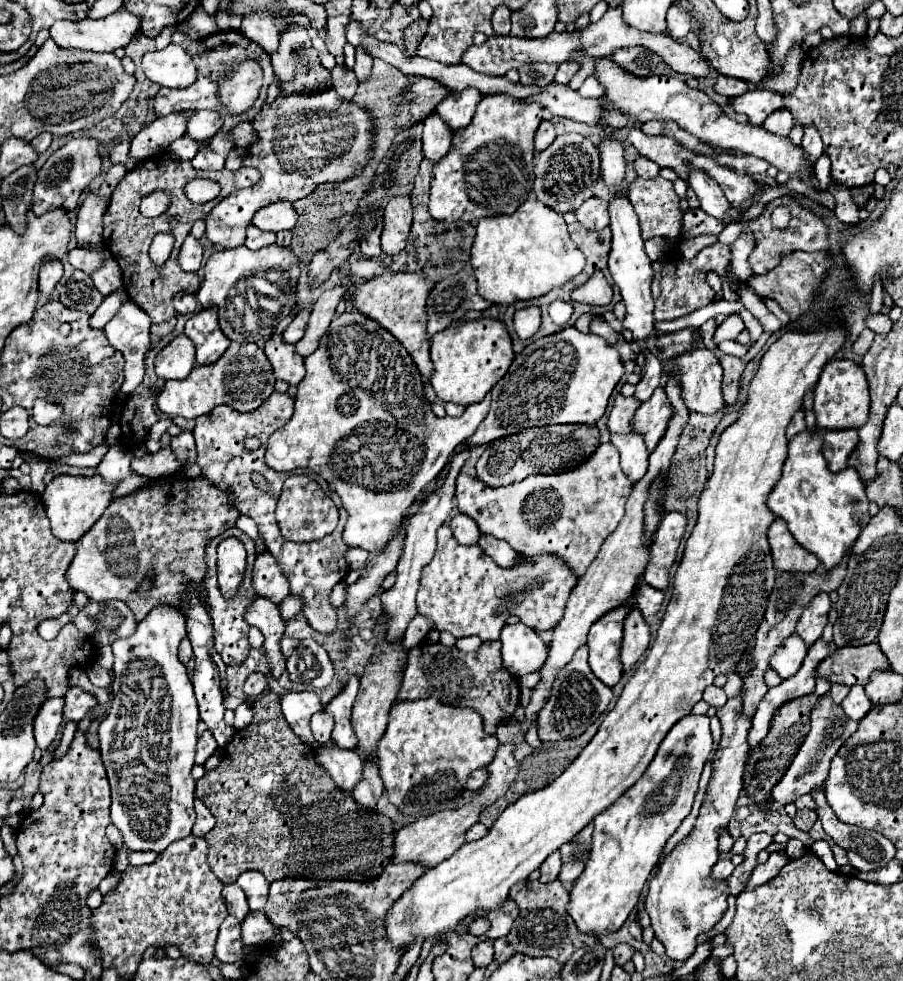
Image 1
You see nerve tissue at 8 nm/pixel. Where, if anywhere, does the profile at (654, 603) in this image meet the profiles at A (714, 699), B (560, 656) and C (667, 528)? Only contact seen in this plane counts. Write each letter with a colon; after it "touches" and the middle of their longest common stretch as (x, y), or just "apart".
A: apart
B: touches (634, 589)
C: touches (651, 585)

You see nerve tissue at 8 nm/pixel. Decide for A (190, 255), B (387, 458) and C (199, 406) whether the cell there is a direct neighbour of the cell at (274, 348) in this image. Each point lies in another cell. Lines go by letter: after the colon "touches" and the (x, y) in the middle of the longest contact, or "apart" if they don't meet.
A: apart
B: touches (305, 371)
C: touches (270, 363)

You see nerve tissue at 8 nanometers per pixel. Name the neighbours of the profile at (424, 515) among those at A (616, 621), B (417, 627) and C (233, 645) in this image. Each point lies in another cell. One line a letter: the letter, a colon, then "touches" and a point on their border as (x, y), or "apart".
A: apart
B: touches (407, 625)
C: apart

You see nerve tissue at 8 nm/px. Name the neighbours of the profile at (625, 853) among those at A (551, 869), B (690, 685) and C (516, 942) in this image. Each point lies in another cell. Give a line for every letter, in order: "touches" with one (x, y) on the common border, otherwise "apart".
A: apart
B: touches (646, 768)
C: touches (574, 920)

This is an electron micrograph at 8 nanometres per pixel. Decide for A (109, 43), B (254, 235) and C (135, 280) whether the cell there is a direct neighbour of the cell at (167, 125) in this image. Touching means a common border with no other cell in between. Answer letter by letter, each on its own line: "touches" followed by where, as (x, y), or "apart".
A: apart
B: apart
C: touches (152, 154)

